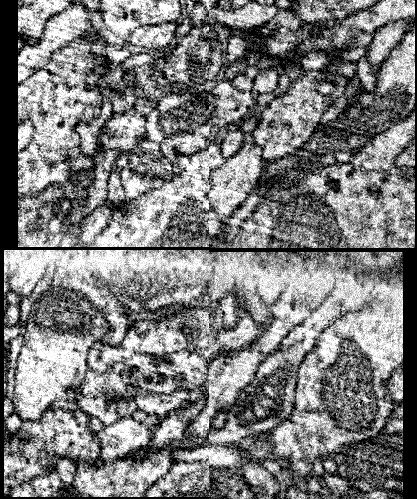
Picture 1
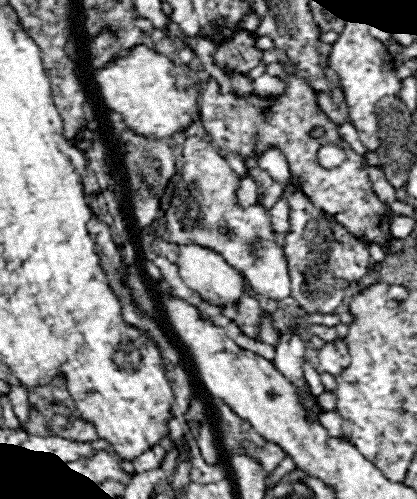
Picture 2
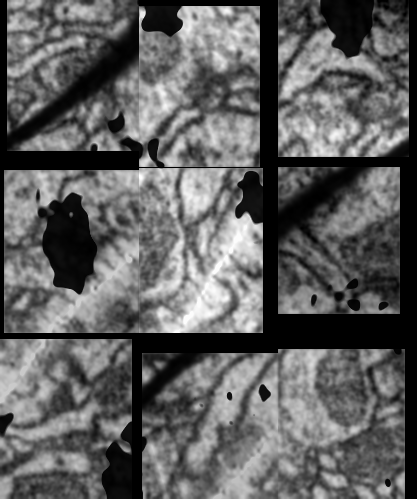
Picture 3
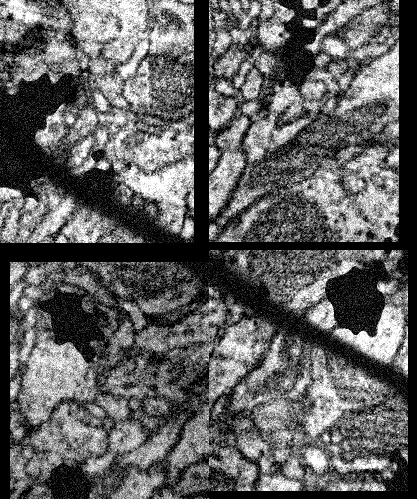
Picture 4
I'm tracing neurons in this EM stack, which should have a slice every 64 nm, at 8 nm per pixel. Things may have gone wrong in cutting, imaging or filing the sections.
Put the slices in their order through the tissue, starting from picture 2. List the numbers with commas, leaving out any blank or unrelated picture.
2, 3, 1, 4

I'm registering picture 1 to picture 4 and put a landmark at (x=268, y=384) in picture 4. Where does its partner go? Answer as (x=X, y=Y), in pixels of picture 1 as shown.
(x=260, y=411)

